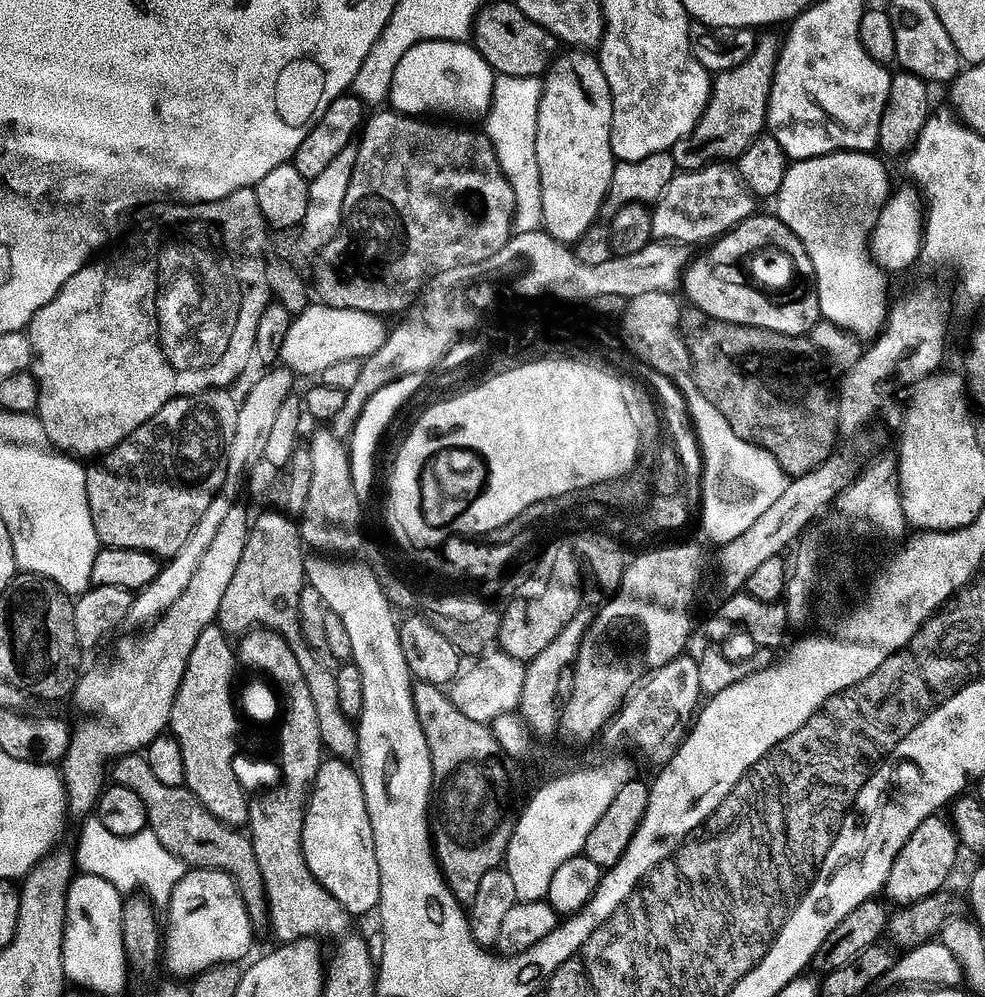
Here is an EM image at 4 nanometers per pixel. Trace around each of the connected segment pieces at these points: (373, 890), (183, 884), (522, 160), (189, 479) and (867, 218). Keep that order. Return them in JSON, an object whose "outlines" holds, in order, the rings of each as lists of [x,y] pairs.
{"outlines":[[[[339,758],[325,759],[308,802],[302,834],[306,864],[311,873],[349,915],[372,913],[381,898],[381,868],[370,826],[360,773]]],[[[192,870],[182,877],[174,890],[172,903],[167,905],[168,930],[166,926],[166,966],[176,978],[195,978],[201,972],[210,970],[219,964],[234,964],[243,961],[243,956],[252,948],[251,919],[243,904],[234,880],[224,872]]],[[[499,77],[494,86],[492,106],[486,113],[486,134],[498,154],[498,162],[514,186],[516,216],[513,229],[528,233],[542,226],[542,190],[538,170],[538,106],[542,102],[544,85],[537,78]]],[[[228,390],[199,392],[172,400],[150,422],[103,457],[104,464],[87,469],[88,501],[94,530],[105,548],[125,548],[151,552],[161,558],[174,557],[194,534],[198,522],[220,492],[227,477],[227,458],[238,428],[241,405]]],[[[835,152],[829,156],[797,160],[789,167],[782,190],[774,197],[775,215],[794,230],[802,246],[806,246],[810,262],[814,262],[821,317],[861,342],[872,342],[883,333],[890,309],[889,277],[869,251],[869,237],[875,229],[877,213],[882,212],[894,188],[888,181],[888,168],[883,162],[879,155],[870,152]]]]}

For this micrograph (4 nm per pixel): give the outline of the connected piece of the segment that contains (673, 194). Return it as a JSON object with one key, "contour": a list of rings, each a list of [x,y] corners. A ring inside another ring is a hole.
{"contour":[[[731,163],[711,164],[702,170],[677,174],[658,201],[659,210],[653,222],[653,241],[665,244],[693,246],[709,245],[717,238],[733,231],[741,220],[750,218],[756,211],[757,197],[749,192],[740,173]]]}

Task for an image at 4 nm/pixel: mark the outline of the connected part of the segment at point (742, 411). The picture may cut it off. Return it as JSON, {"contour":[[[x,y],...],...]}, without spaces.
{"contour":[[[691,306],[683,309],[681,322],[687,339],[694,345],[694,375],[698,390],[702,390],[706,402],[711,402],[714,410],[730,422],[730,430],[734,430],[738,438],[769,452],[789,478],[809,476],[833,459],[836,440],[841,439],[840,398],[837,389],[832,389],[829,365],[811,339],[718,322]]]}

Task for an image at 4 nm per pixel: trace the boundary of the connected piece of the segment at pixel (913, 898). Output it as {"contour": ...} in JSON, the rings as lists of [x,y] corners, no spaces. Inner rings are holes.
{"contour":[[[937,814],[922,822],[922,826],[914,830],[910,842],[902,846],[891,868],[890,878],[887,879],[884,891],[889,903],[894,902],[896,906],[903,908],[945,889],[945,883],[956,868],[956,859],[959,858],[960,852],[962,853],[962,845],[956,829],[945,817],[944,820],[942,817],[943,815]]]}

